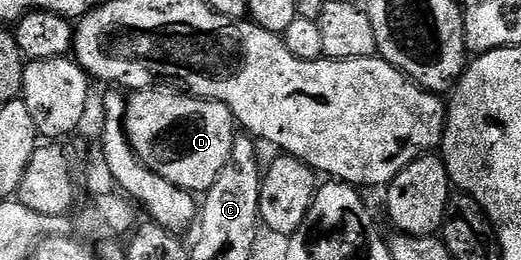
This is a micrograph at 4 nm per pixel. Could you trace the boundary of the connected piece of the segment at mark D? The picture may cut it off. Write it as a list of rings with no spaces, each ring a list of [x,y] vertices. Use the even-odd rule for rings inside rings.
[[[148,89],[134,92],[127,99],[127,115],[123,125],[127,129],[127,137],[137,157],[153,173],[165,177],[165,181],[173,181],[183,191],[205,193],[217,181],[217,173],[225,169],[229,161],[229,153],[233,149],[233,141],[237,134],[235,115],[226,103],[216,103],[213,99],[200,99],[190,93],[174,95],[171,89]]]

